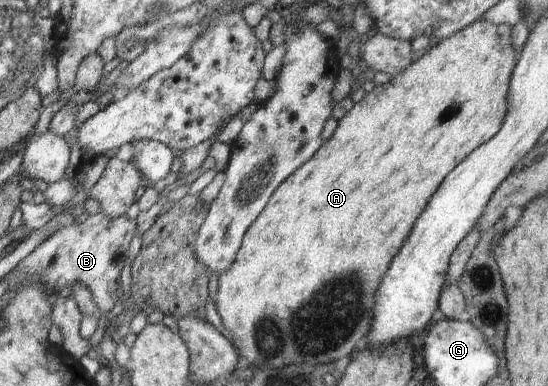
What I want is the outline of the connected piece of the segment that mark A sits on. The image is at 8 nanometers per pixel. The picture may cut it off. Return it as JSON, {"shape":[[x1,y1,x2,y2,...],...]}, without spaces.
{"shape":[[479,18,449,38,438,41,405,70,394,74,390,81,376,85,372,91,366,92,359,103,355,103,342,119,337,120,338,125,332,137,322,144,314,157,305,161,276,188,266,207,246,231,232,267,219,275,215,304,223,324,233,337,232,345,236,347,242,365,256,365,258,370,279,368,288,364,306,364,312,367,330,361,334,363,356,349,356,343,364,339,370,331,372,307,374,307,376,289,380,287,380,279,388,271,394,255,407,240,426,204,454,167,470,155,471,151,490,141,500,131,506,115,509,81,517,59,517,51,511,42,511,26,493,24,484,18]]}

